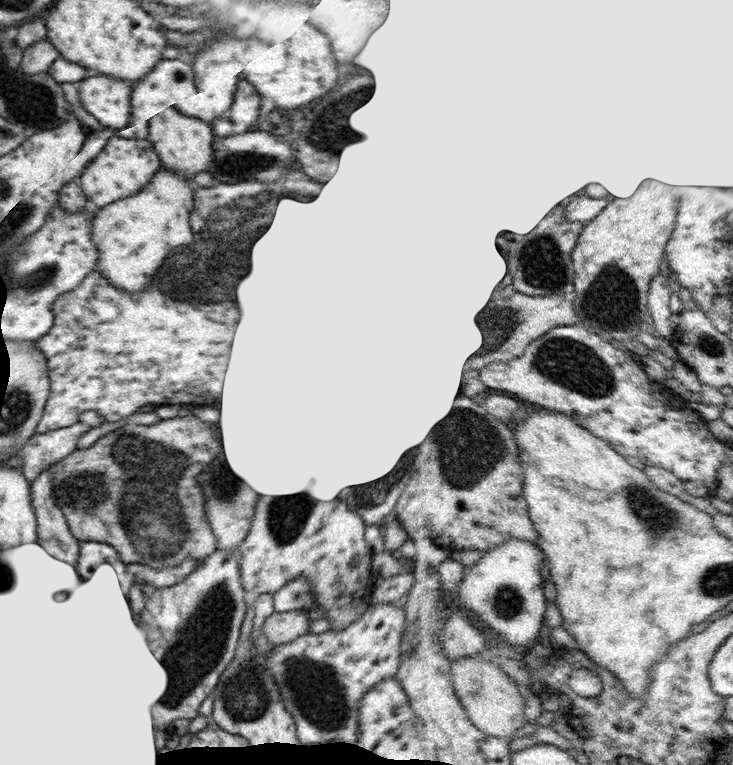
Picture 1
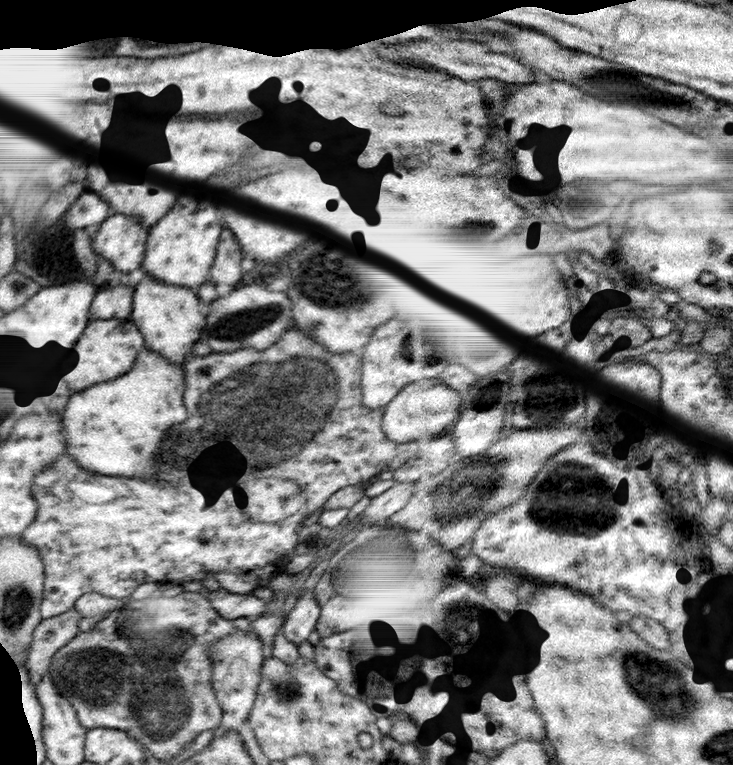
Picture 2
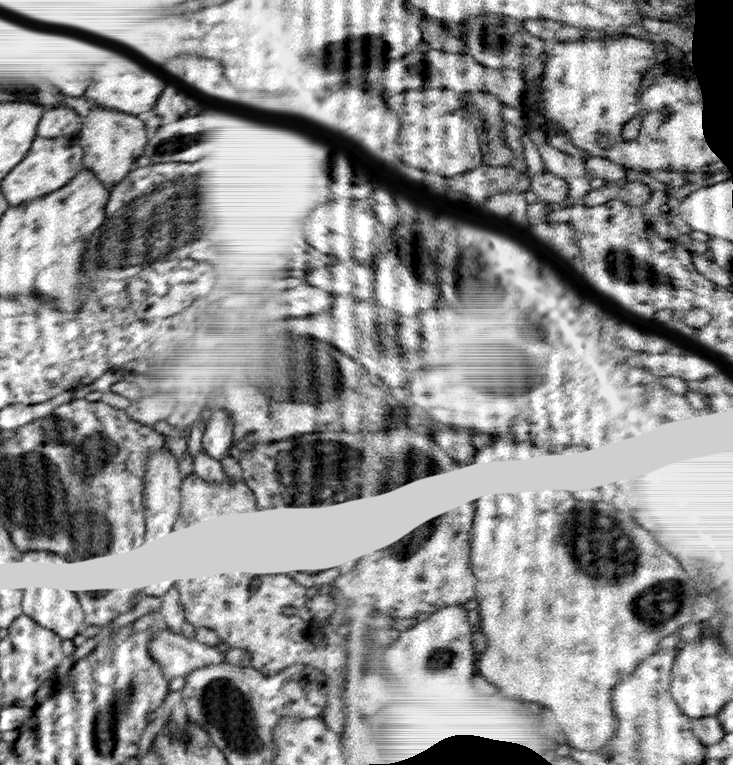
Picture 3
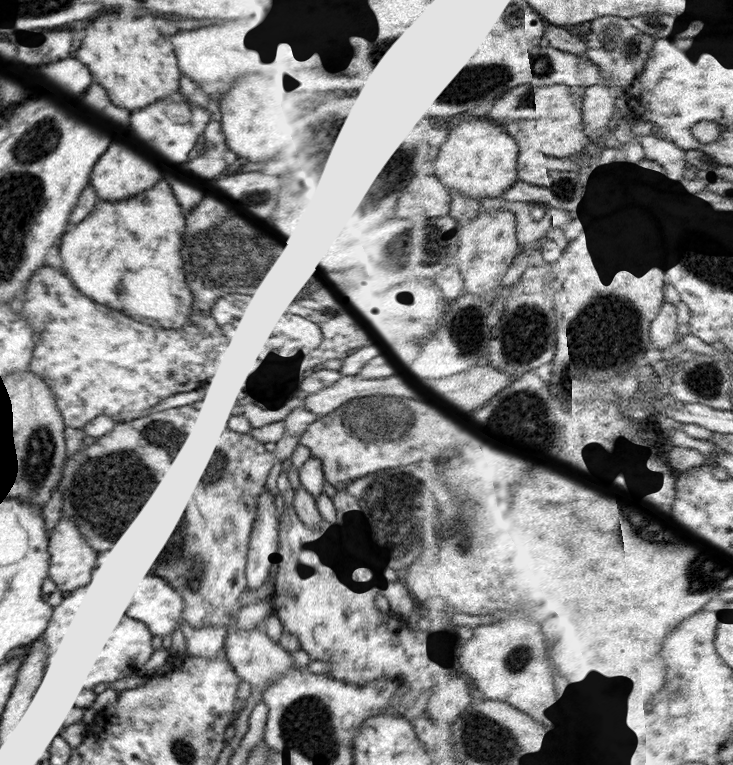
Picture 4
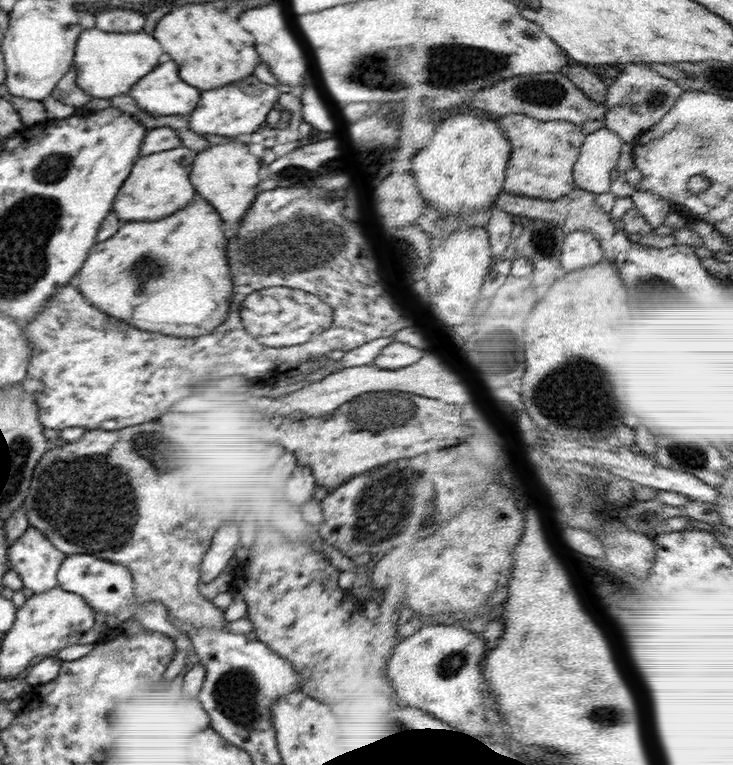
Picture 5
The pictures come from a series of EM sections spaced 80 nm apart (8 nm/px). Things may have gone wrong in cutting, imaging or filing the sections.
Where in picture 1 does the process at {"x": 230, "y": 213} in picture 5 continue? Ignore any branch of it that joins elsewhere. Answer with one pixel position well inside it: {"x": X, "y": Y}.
{"x": 184, "y": 145}

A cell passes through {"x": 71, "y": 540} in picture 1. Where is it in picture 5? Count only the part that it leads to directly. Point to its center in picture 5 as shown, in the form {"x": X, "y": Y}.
{"x": 37, "y": 565}

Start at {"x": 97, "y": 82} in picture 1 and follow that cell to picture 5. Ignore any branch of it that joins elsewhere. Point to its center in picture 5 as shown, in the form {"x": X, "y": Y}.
{"x": 161, "y": 92}

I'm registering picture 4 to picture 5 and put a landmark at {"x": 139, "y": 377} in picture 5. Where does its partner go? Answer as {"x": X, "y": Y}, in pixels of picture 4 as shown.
{"x": 137, "y": 370}

